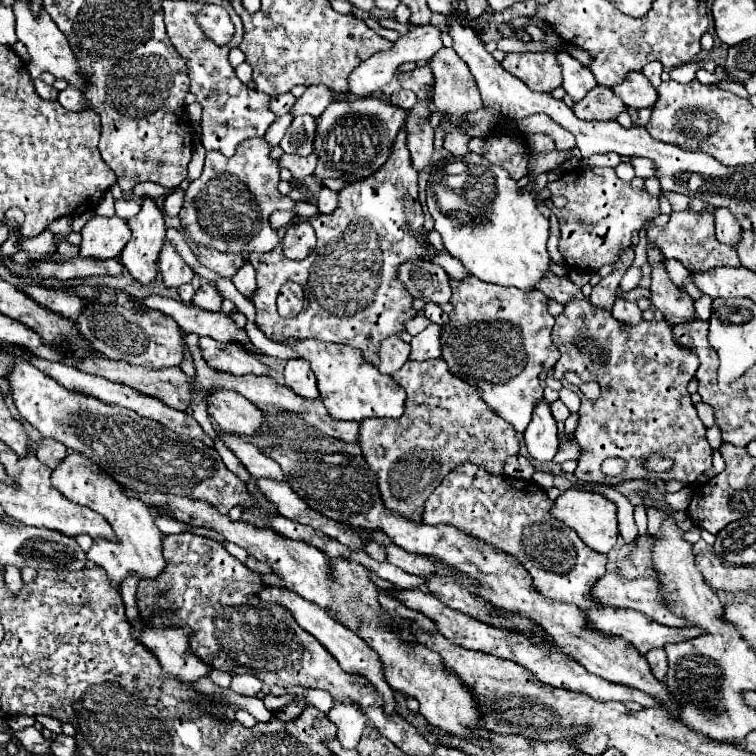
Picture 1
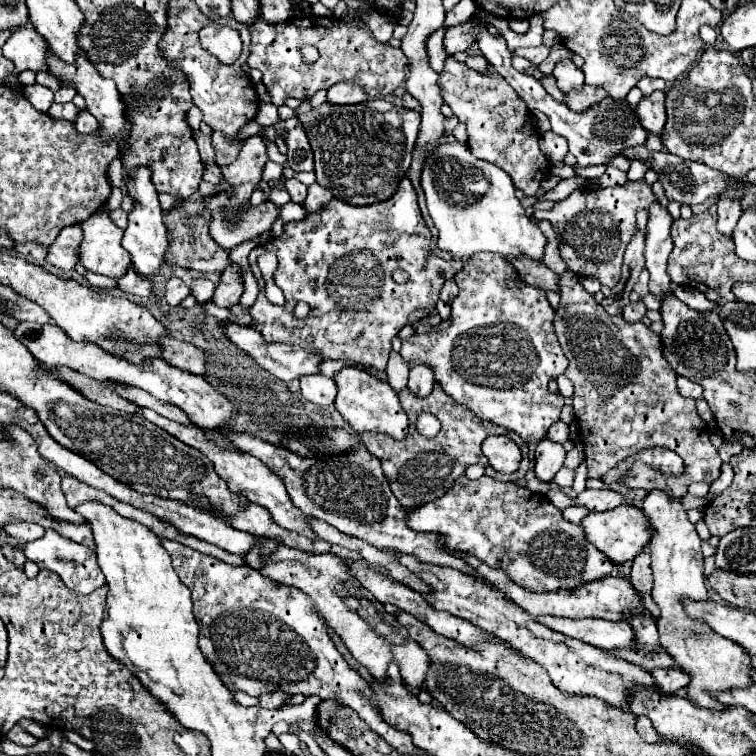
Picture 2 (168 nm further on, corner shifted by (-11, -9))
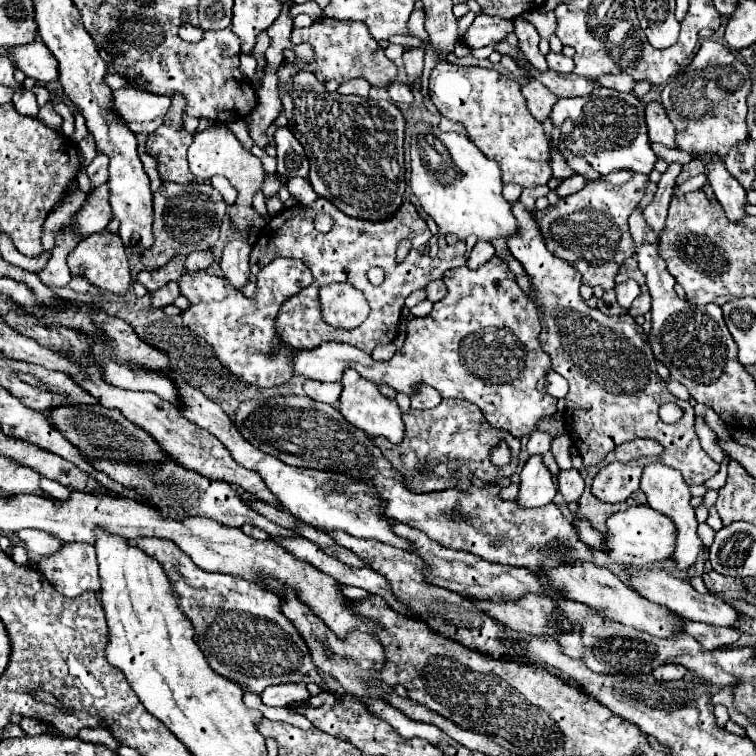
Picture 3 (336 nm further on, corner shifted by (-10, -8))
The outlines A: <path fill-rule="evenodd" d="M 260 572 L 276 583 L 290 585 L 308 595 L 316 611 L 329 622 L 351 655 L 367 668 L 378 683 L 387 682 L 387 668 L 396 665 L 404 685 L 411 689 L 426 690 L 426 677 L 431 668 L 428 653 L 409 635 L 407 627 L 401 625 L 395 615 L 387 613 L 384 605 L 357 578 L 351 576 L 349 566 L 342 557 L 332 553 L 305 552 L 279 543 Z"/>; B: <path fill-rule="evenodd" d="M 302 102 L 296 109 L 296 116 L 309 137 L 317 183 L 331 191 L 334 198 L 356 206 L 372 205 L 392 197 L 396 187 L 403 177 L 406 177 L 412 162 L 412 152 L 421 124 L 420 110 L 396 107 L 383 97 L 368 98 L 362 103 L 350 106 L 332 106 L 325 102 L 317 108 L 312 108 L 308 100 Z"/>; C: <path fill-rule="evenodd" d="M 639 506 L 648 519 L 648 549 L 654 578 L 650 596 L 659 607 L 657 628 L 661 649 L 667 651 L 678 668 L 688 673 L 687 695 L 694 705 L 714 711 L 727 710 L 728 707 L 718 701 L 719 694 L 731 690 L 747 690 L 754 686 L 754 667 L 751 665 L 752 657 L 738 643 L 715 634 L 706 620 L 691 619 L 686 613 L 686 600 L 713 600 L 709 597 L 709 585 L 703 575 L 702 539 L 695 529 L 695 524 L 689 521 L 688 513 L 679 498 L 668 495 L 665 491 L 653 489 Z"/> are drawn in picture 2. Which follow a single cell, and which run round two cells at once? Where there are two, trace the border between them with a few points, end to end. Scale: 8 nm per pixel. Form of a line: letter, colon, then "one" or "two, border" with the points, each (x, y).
A: one
B: one
C: one

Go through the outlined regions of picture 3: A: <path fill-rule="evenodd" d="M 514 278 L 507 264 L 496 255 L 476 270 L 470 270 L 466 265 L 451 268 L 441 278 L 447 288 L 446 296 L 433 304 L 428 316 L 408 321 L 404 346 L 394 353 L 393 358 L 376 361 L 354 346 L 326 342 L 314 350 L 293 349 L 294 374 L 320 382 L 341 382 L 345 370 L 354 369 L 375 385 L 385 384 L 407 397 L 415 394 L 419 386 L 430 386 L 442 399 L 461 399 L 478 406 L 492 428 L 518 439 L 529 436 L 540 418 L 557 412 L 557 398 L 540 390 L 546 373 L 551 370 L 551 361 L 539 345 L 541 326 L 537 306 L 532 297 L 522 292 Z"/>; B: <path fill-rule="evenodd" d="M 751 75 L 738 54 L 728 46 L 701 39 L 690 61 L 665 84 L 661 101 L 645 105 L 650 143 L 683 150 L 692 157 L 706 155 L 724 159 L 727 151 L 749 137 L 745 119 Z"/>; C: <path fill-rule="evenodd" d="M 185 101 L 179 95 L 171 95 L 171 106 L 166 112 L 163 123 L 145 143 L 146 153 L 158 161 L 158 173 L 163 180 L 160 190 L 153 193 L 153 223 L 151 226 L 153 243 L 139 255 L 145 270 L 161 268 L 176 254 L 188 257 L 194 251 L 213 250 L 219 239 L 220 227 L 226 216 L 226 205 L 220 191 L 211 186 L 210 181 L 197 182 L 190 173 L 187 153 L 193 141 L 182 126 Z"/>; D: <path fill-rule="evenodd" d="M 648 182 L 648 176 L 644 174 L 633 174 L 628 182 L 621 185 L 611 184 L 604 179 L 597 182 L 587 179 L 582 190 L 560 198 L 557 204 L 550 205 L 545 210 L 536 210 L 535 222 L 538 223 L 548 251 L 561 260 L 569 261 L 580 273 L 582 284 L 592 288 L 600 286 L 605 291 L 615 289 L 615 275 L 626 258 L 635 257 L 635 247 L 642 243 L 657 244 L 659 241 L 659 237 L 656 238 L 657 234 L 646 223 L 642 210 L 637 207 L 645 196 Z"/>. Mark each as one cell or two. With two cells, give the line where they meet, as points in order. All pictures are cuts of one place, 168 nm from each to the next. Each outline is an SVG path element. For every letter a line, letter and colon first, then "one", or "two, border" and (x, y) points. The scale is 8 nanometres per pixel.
A: one
B: two, border (660, 101), (667, 117), (673, 123), (677, 148)
C: two, border (163, 181), (178, 183), (194, 181)
D: two, border (637, 207), (628, 217), (629, 234), (635, 246)

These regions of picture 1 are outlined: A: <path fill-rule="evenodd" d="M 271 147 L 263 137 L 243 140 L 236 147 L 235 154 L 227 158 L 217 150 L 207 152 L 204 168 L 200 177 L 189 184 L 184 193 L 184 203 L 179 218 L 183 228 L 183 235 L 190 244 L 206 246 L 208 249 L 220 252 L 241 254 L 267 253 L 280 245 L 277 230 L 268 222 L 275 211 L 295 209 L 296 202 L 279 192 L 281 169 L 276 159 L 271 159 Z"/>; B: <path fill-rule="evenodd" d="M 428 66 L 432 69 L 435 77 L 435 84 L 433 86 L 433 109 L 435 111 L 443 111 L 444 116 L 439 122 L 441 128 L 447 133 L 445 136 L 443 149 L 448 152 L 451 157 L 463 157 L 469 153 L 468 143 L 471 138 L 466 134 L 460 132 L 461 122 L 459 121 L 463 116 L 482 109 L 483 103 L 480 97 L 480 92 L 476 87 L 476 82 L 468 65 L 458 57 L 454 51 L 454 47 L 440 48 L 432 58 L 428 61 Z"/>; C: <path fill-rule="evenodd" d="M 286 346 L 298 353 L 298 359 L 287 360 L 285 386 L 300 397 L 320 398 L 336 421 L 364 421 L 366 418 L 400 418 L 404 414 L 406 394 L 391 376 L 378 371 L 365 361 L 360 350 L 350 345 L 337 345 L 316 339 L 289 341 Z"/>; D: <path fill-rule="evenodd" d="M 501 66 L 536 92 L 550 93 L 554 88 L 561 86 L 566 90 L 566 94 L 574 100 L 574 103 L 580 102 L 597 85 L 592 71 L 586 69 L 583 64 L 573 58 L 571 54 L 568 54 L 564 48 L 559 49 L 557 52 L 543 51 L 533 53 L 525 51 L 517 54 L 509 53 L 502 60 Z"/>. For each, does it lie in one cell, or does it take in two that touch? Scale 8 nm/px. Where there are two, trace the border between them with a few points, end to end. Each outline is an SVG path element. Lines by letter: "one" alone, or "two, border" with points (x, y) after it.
A: one
B: one
C: two, border (299, 357), (304, 358), (308, 362), (316, 378), (319, 396)
D: two, border (556, 52), (555, 60), (561, 71), (561, 85)

